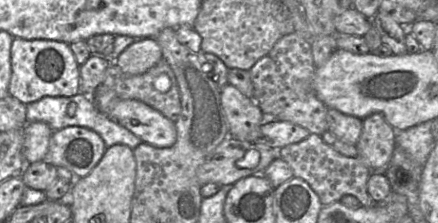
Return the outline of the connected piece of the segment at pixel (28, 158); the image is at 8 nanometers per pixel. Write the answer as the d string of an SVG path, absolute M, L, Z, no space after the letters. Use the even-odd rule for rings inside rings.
M40 121L26 123L22 130L24 134L23 157L26 164L45 160L53 130L48 124Z

